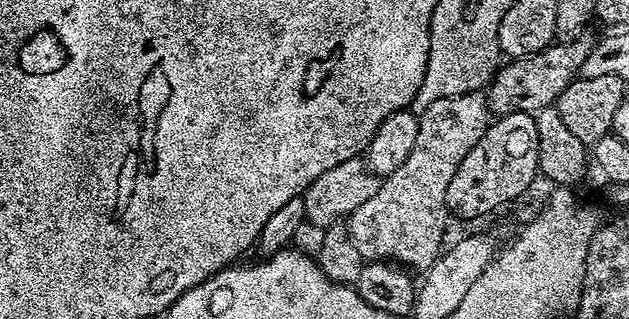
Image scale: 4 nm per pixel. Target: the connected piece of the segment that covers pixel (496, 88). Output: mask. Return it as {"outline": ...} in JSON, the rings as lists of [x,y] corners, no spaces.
{"outline":[[[586,34],[572,43],[556,41],[541,53],[504,62],[485,88],[487,108],[492,116],[508,115],[514,111],[538,113],[543,107],[553,107],[561,93],[565,93],[568,85],[578,76],[585,57],[589,57],[592,42],[592,36]]]}

